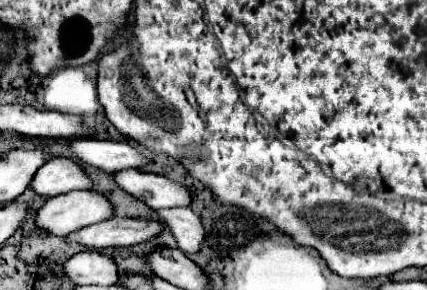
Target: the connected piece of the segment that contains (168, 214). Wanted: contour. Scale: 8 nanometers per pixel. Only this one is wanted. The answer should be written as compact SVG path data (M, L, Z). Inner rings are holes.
M191 208L157 210L155 218L171 230L179 250L183 250L185 254L195 254L201 248L205 240L205 228L201 220L191 212Z

